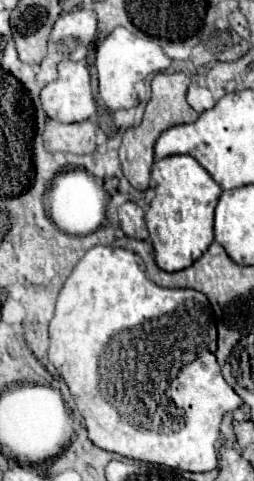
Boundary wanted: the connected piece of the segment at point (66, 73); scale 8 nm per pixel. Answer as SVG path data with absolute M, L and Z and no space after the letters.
M60 62L58 78L40 92L40 104L56 122L84 122L94 116L96 102L92 98L86 62Z

